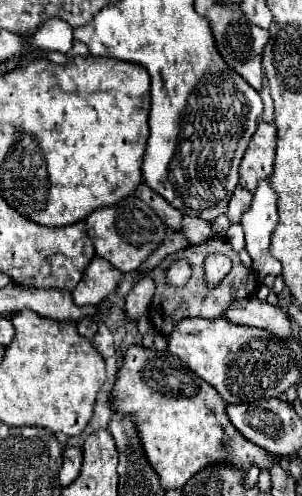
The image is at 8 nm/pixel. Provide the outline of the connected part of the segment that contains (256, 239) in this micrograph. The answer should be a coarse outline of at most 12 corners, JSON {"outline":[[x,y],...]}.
{"outline":[[264,179],[242,215],[246,249],[260,281],[282,271],[270,257],[278,195]]}

